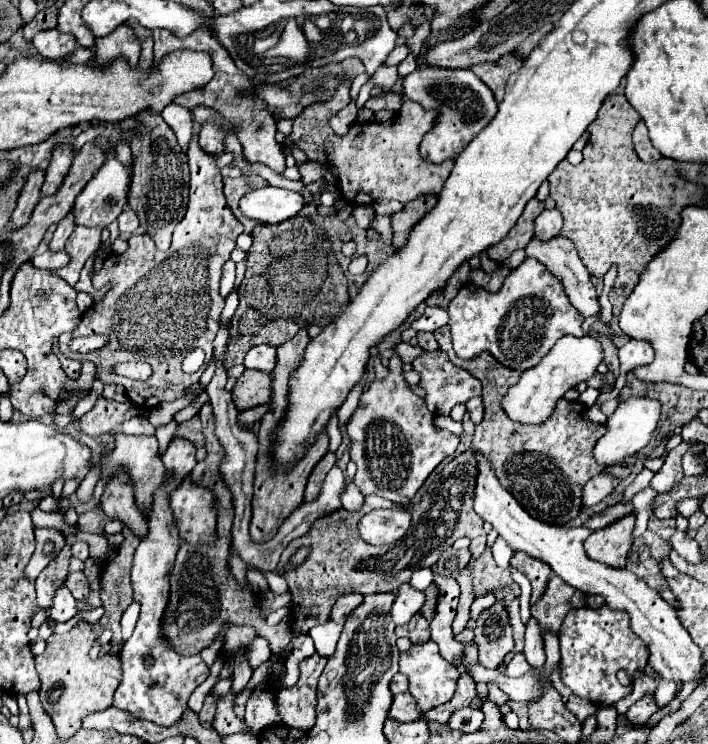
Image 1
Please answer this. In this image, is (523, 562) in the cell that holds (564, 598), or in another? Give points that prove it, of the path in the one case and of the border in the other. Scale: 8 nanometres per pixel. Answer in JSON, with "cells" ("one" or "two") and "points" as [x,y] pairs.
{"cells":"two","points":[[531,603],[536,603],[543,596],[545,585],[548,583],[549,577],[553,573]]}

